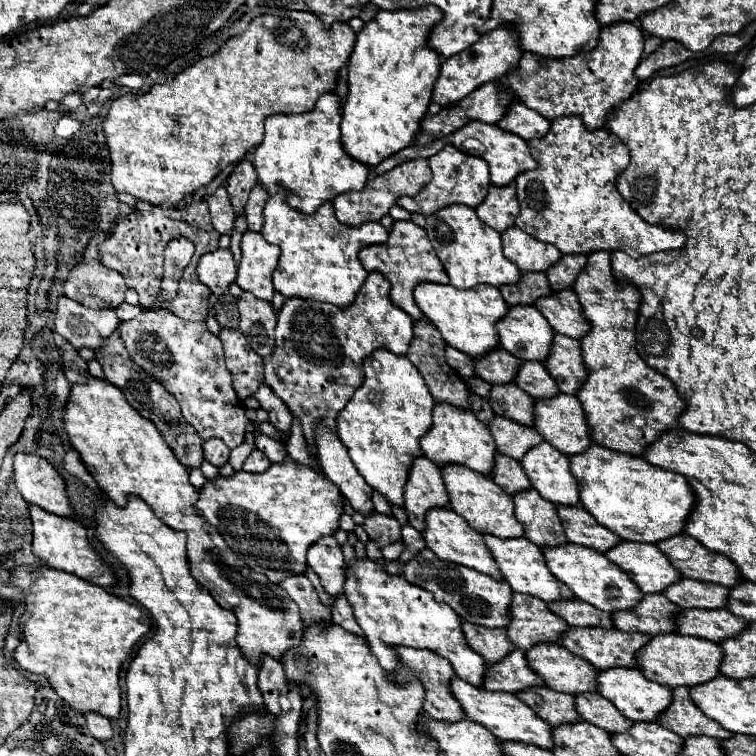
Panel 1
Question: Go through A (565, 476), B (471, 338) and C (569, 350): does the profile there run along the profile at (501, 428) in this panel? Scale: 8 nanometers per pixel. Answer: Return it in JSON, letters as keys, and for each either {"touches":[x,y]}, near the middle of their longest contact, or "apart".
{"A":{"touches":[530,448]},"B":"apart","C":"apart"}

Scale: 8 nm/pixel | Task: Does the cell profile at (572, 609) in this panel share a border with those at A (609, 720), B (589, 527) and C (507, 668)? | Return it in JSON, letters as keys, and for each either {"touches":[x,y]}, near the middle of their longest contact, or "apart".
{"A":"apart","B":"apart","C":"apart"}

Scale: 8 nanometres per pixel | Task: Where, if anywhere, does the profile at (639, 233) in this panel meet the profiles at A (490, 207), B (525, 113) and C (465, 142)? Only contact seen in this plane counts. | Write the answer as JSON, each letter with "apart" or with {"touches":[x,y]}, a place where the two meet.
{"A":{"touches":[518,202]},"B":{"touches":[543,135]},"C":{"touches":[532,157]}}

